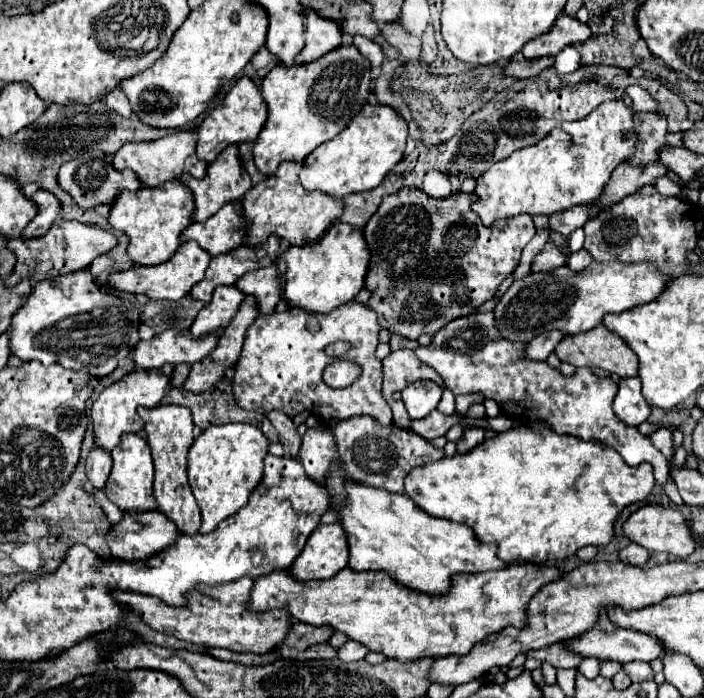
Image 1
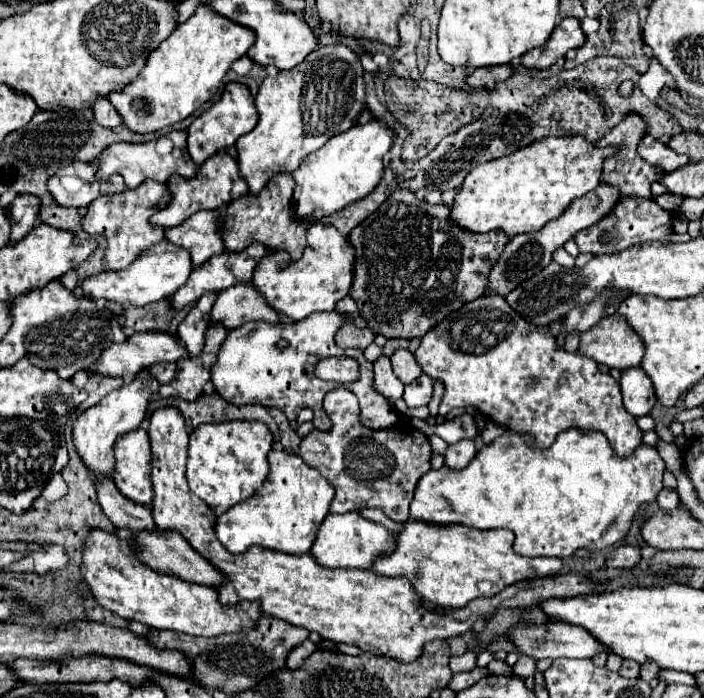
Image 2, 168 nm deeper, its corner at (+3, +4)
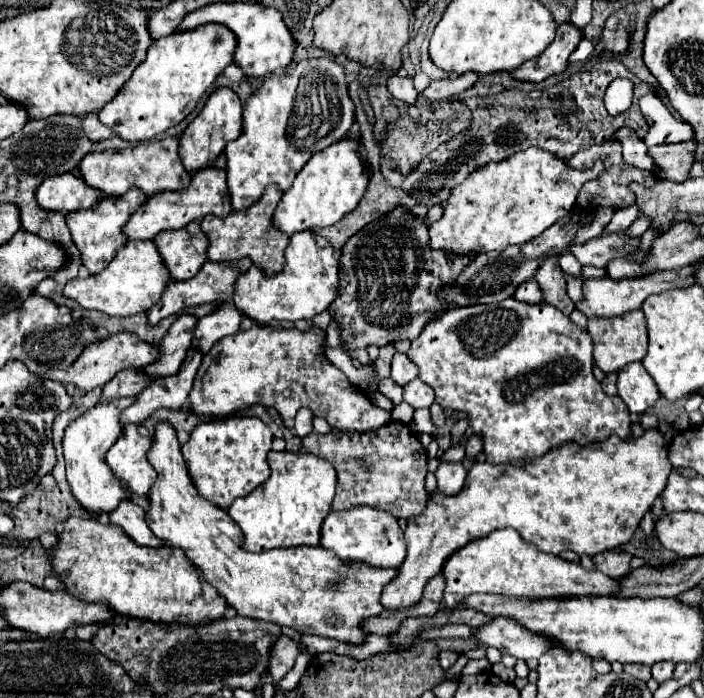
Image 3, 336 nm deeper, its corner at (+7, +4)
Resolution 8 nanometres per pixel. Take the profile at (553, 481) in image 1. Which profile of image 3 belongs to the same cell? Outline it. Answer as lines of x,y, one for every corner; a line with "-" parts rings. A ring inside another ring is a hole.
645,430
643,436
625,442
621,442
621,438
607,438
603,442
581,446
571,440
563,446
557,446
555,450
549,450
549,454
537,460
523,462
523,466
509,462
473,462
459,494
447,496
435,490
433,494
429,494
425,510
407,520
407,558
399,566
399,574
395,576
395,580
385,586
381,604
385,608
403,608
417,604
425,584
441,572
441,566
445,564
445,558
449,554
465,546
469,540
483,538
497,528
511,526
521,534
523,540
535,544
537,550
551,552
555,556
559,556
563,550
573,550
579,556
595,556
619,544
625,544
631,540
645,512
653,506
653,500
663,492
669,472
671,464
667,460
667,444
663,444
663,434
659,430

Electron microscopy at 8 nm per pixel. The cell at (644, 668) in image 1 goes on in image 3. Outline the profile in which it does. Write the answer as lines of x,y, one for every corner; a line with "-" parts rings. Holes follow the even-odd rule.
657,662
657,666
651,666
651,676
657,680
657,682
665,682
671,678
673,674
673,664
671,662

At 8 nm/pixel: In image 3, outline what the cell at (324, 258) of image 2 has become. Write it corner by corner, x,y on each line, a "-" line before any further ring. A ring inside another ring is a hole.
309,230
293,234
285,250
285,268
273,276
251,266
237,278
233,302
241,314
263,326
277,326
279,322
311,320
331,306
339,294
339,260
333,244

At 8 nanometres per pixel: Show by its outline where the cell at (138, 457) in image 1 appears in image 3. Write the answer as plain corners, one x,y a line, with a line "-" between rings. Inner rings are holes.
127,424
119,440
107,452
107,464
113,474
125,482
131,496
147,496
155,482
155,470
147,462
151,438
139,432
137,424

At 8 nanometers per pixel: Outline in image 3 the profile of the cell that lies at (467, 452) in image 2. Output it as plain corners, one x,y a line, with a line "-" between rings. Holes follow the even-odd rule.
441,462
435,476
437,476
437,490
451,496
461,490
467,470
463,462

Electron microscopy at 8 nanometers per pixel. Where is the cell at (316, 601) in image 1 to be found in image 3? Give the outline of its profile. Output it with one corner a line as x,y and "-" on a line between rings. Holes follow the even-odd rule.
169,422
155,426
147,460
157,472
157,480
149,492
149,528
167,546
181,548
191,564
221,596
225,596
227,604
233,606
237,614
355,646
365,642
363,622
385,610
379,602
381,590
397,576
395,568
377,570
361,564
347,566
321,546
297,546
293,550
277,548
259,554
247,552
237,538
241,530
237,530
237,524
227,512
199,498

